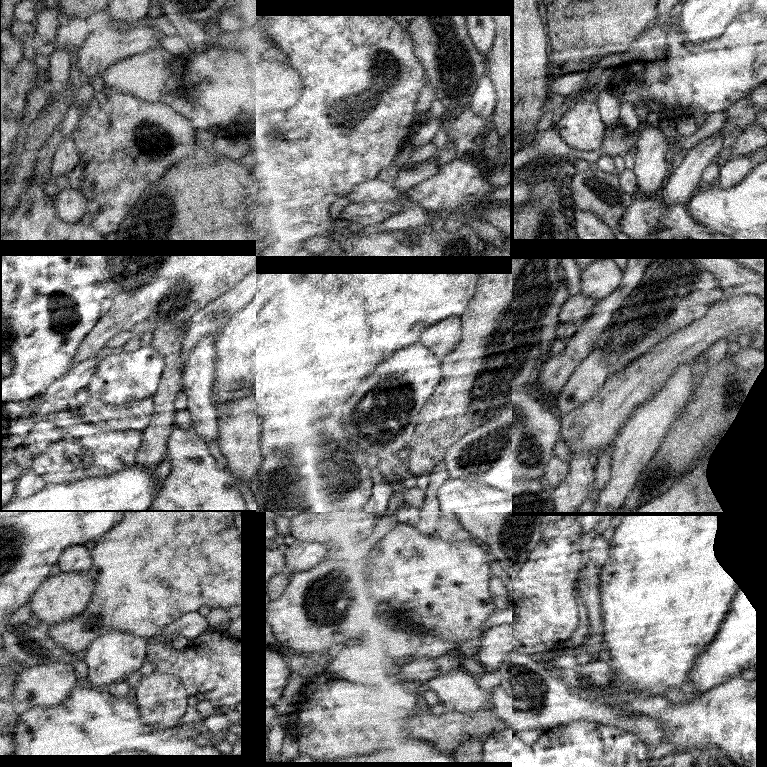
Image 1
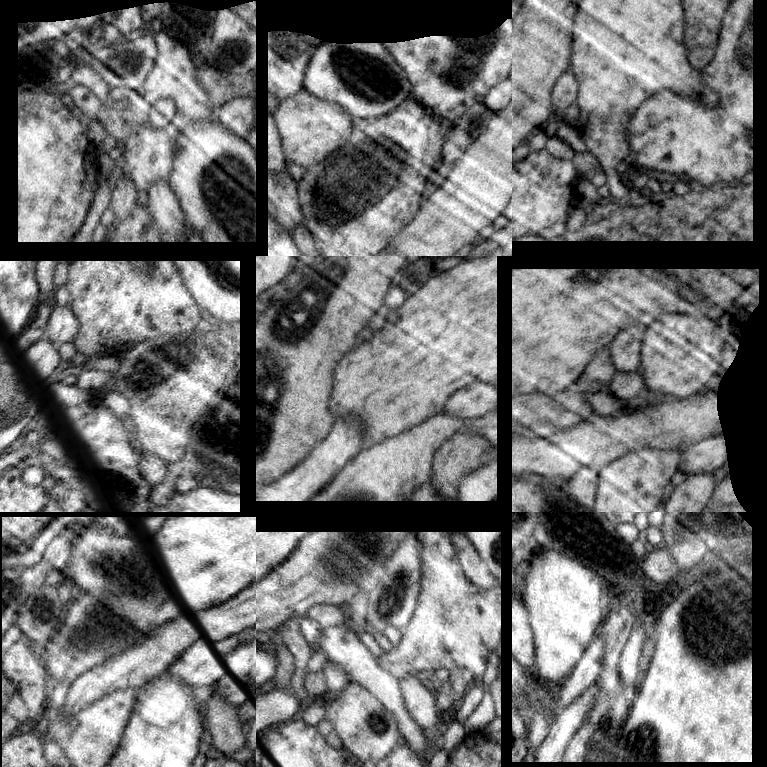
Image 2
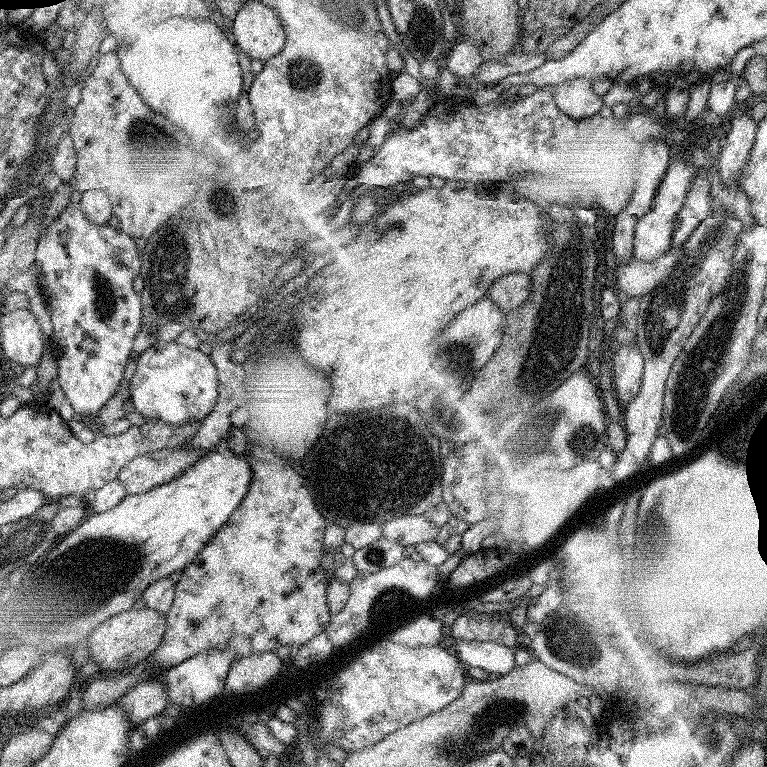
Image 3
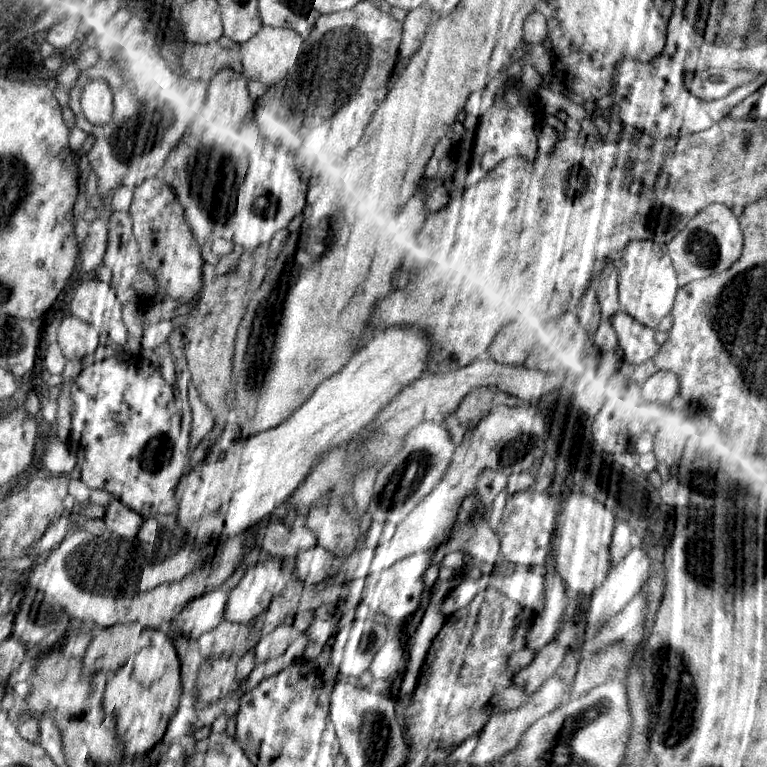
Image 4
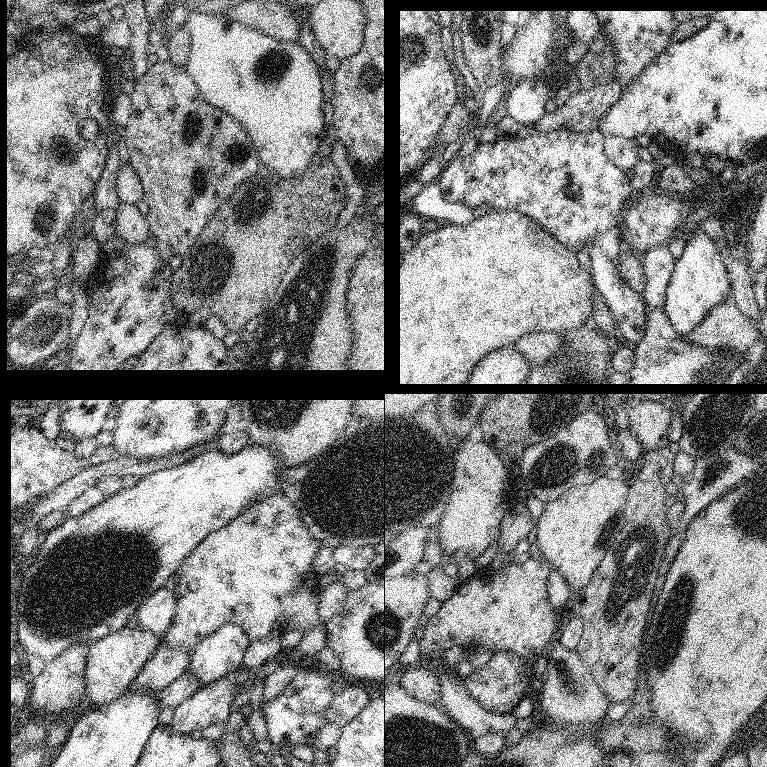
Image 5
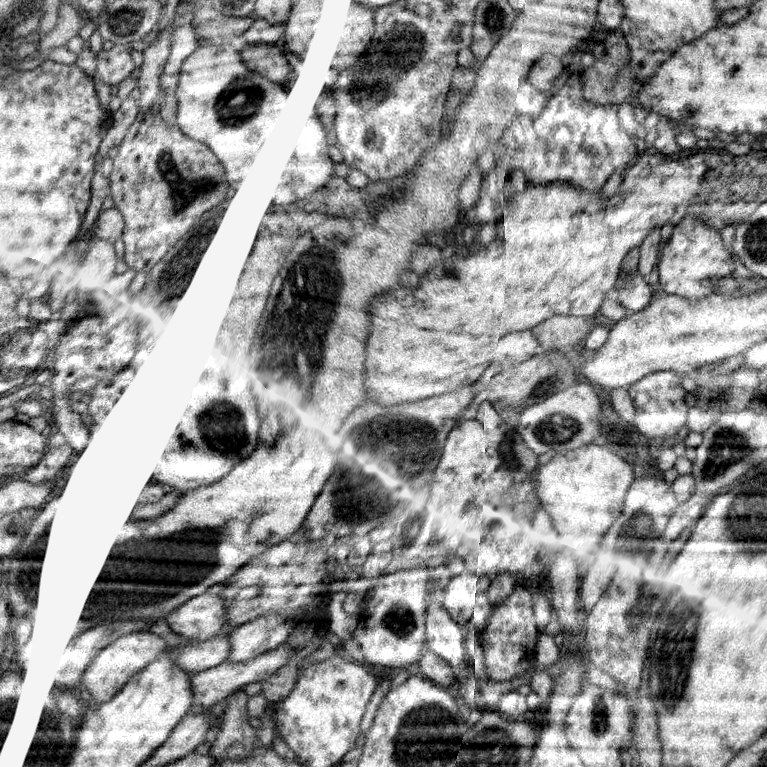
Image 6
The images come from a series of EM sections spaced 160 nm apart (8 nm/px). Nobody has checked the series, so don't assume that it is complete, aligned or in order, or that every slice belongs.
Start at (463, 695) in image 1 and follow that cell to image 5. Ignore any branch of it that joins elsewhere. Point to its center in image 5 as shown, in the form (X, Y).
(469, 714)

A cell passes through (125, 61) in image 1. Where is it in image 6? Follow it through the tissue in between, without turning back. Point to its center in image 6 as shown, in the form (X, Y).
(251, 124)

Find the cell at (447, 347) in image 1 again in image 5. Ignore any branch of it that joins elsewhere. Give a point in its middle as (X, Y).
(536, 349)

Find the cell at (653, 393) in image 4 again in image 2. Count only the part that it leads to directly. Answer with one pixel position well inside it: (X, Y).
(708, 455)

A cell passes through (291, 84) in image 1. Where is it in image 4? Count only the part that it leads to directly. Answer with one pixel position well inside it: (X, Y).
(272, 54)

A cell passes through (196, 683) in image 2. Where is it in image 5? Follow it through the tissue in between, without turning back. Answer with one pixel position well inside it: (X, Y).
(157, 615)

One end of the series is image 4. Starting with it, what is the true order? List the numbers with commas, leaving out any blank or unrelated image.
4, 2, 6, 5, 3, 1

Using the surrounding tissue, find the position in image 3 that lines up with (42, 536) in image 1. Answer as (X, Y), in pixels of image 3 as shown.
(129, 569)

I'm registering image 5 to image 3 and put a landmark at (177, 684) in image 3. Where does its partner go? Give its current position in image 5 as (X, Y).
(177, 690)

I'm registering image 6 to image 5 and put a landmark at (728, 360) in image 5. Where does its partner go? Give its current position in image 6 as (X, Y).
(708, 315)

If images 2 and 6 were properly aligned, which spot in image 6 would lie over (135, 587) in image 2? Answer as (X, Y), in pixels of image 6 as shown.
(158, 546)

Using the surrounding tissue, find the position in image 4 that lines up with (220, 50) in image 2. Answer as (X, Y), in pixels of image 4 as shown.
(182, 25)

